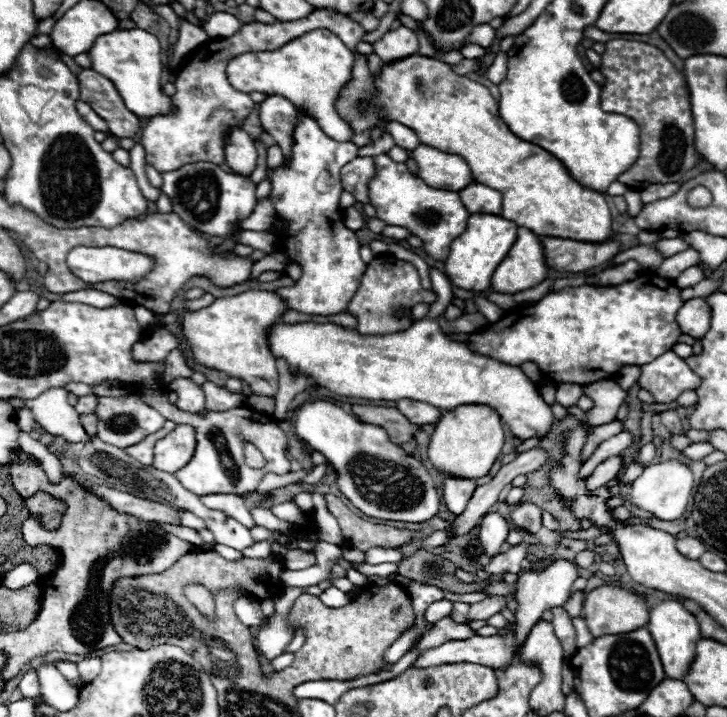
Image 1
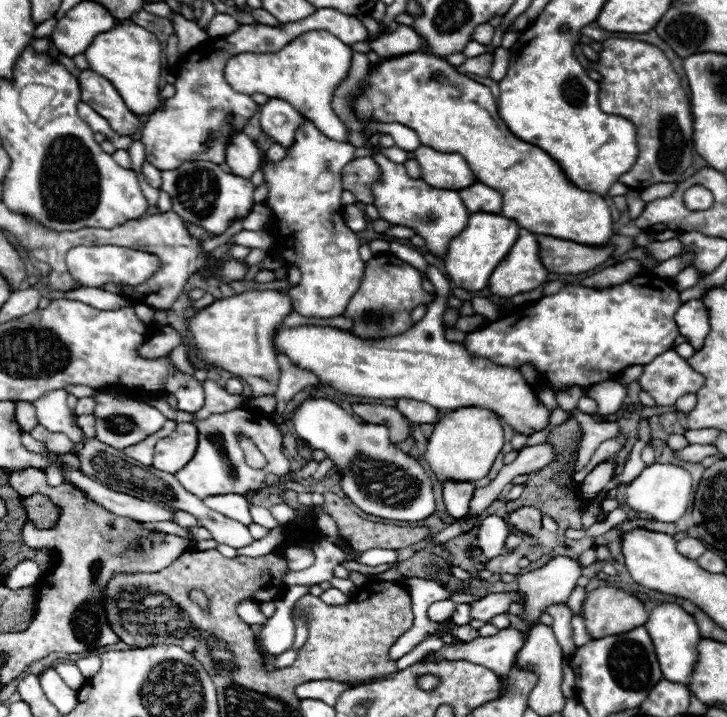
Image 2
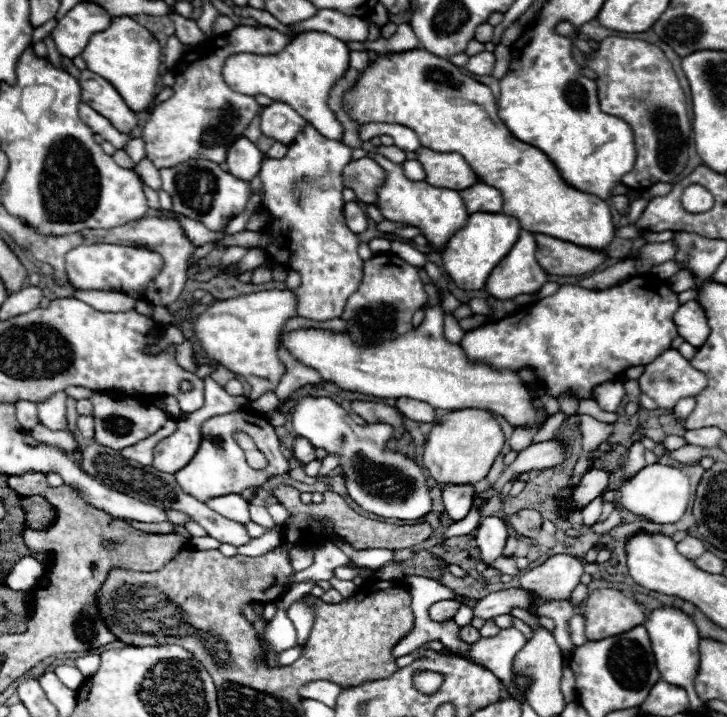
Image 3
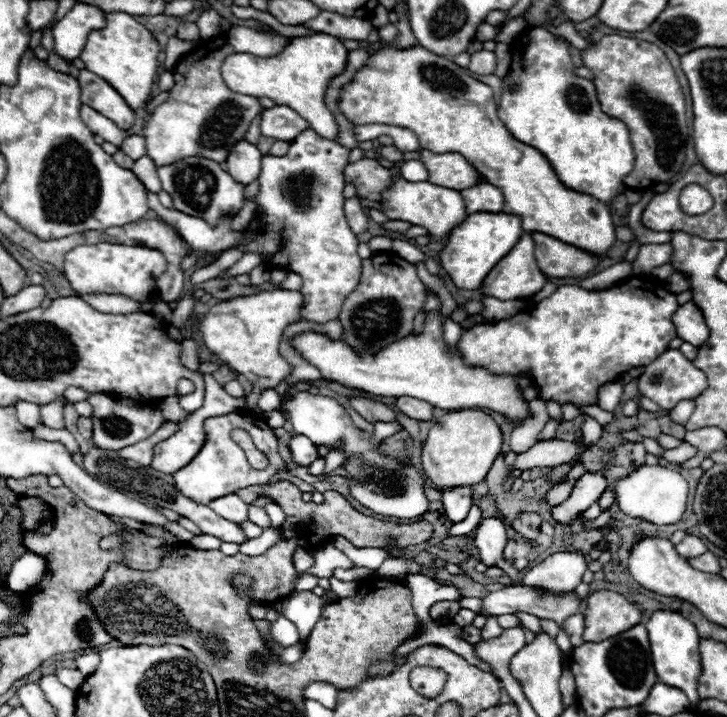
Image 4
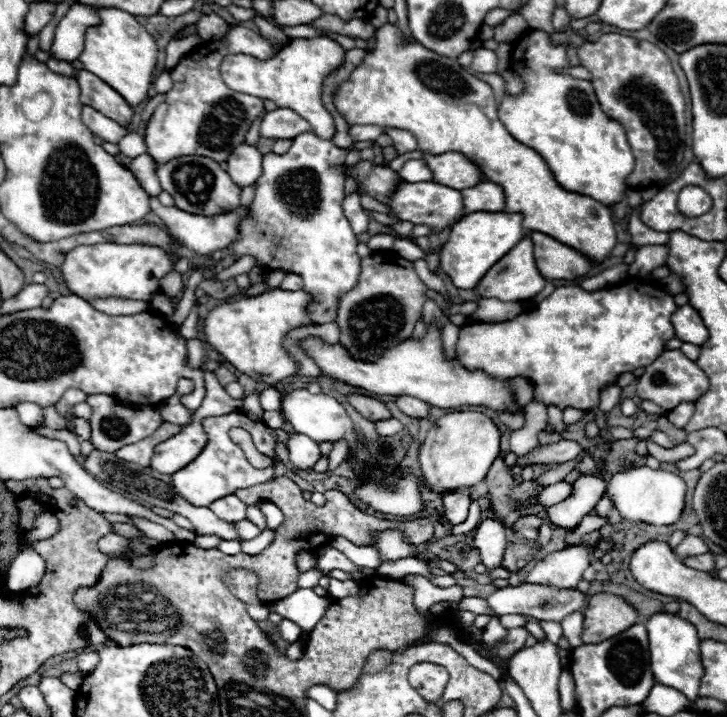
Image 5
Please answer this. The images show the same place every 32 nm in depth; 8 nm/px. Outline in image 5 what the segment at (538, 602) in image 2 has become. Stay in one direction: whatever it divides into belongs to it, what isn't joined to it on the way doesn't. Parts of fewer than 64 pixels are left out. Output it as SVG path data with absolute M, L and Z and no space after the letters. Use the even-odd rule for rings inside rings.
M578 544L578 546L568 546L564 550L552 552L530 570L526 582L560 586L560 588L578 586L584 570L590 566L592 550L594 546L586 548Z

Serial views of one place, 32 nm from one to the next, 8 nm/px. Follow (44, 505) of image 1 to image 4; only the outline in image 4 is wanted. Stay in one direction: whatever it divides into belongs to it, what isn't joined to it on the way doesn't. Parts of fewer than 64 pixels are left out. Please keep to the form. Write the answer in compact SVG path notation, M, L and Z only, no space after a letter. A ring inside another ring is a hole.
M20 498L18 506L22 510L22 528L24 530L34 530L38 526L40 518L48 518L54 514L50 506L44 506L40 498Z

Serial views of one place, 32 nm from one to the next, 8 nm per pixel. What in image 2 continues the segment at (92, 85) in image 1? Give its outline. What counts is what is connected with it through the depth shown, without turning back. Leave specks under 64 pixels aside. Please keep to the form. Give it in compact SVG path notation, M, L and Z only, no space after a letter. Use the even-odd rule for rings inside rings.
M82 70L78 82L82 90L82 100L88 102L88 106L92 106L100 116L108 118L108 122L112 122L112 128L118 134L132 136L136 132L136 128L140 126L138 116L128 110L112 82L92 70Z

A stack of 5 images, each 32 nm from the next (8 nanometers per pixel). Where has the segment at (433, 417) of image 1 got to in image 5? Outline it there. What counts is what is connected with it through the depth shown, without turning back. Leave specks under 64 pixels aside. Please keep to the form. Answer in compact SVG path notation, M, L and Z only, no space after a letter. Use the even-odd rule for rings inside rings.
M398 396L396 406L412 418L426 418L428 416L428 404L418 398L412 398L412 396Z

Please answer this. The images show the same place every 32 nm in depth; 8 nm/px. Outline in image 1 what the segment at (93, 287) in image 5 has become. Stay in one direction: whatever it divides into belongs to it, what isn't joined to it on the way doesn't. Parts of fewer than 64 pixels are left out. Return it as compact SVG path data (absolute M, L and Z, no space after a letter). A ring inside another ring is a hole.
M76 246L68 252L66 264L70 272L86 284L106 280L126 280L134 284L154 268L150 256L114 246Z

